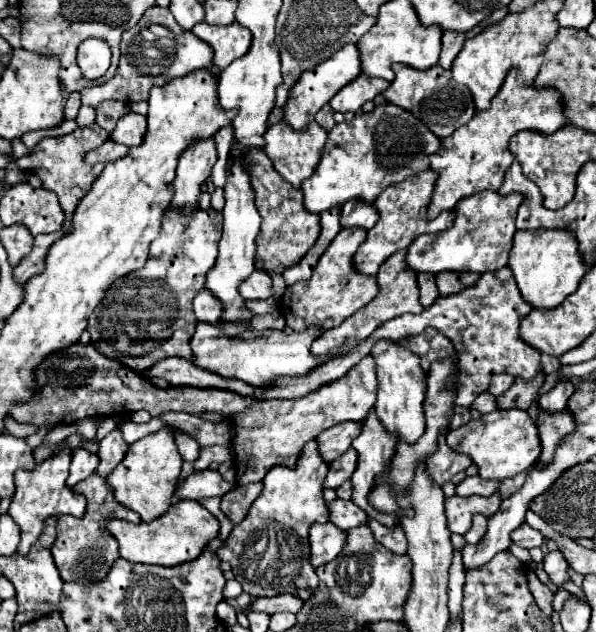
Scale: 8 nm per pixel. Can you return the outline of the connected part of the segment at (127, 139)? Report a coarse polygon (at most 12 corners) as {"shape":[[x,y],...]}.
{"shape":[[128,112],[110,138],[124,146],[140,146],[146,116]]}

